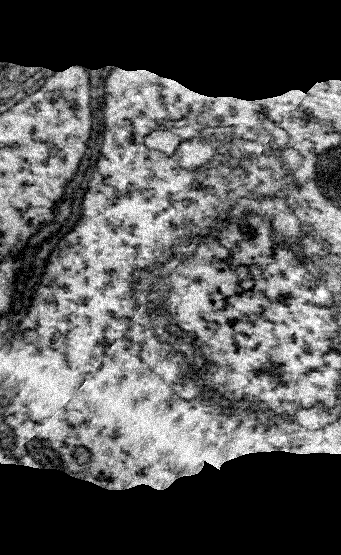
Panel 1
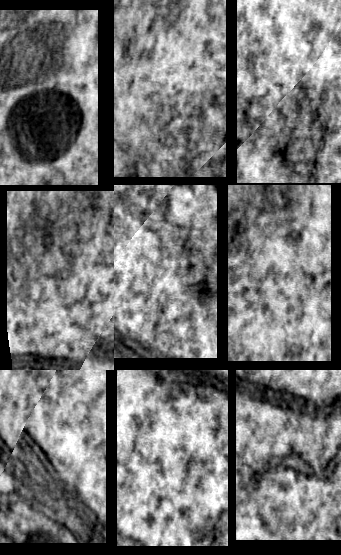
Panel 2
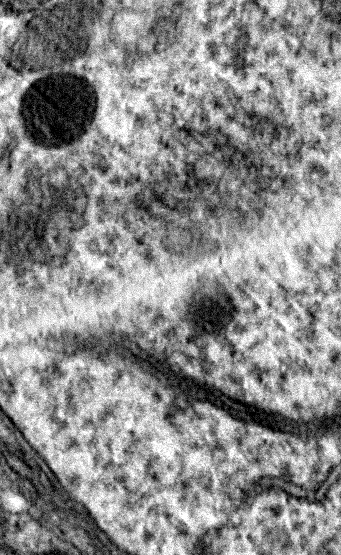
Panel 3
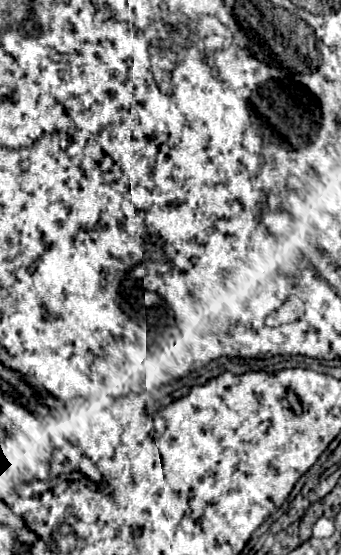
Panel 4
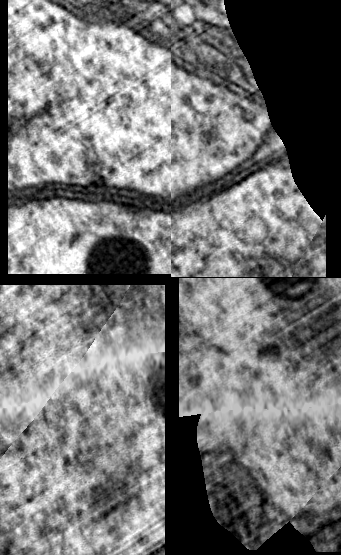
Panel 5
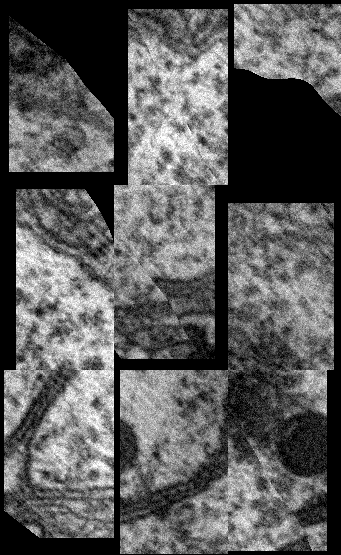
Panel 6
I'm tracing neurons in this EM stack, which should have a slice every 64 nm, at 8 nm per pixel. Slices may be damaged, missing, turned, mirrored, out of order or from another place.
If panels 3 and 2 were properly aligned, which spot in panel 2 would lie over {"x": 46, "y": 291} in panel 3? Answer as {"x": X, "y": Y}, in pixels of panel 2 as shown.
{"x": 53, "y": 302}

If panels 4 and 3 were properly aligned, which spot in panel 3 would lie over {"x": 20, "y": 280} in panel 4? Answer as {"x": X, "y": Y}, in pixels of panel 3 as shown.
{"x": 334, "y": 298}

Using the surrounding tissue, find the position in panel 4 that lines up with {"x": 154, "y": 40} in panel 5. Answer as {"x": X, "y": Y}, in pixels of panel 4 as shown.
{"x": 259, "y": 525}

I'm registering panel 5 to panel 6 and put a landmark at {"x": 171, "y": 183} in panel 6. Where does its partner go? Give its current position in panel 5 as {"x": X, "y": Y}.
{"x": 75, "y": 435}

